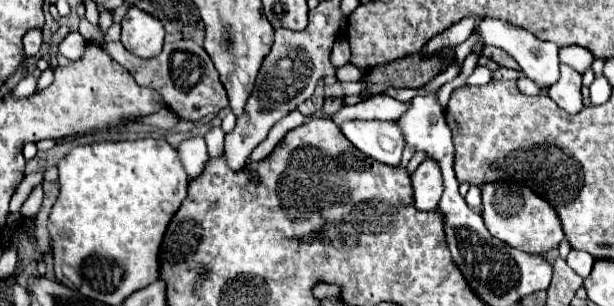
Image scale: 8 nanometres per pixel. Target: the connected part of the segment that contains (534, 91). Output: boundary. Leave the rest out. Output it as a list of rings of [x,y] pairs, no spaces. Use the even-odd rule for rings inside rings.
[[[528,77],[518,79],[518,89],[520,89],[522,93],[528,93],[528,95],[538,95],[538,93],[544,91],[542,87],[538,87],[538,85],[536,85],[532,79],[528,79]]]

